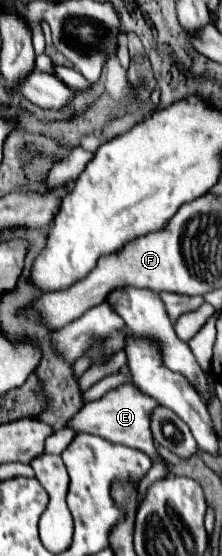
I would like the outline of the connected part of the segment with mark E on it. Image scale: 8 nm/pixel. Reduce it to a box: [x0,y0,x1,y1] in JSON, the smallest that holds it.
[67,383,159,461]

